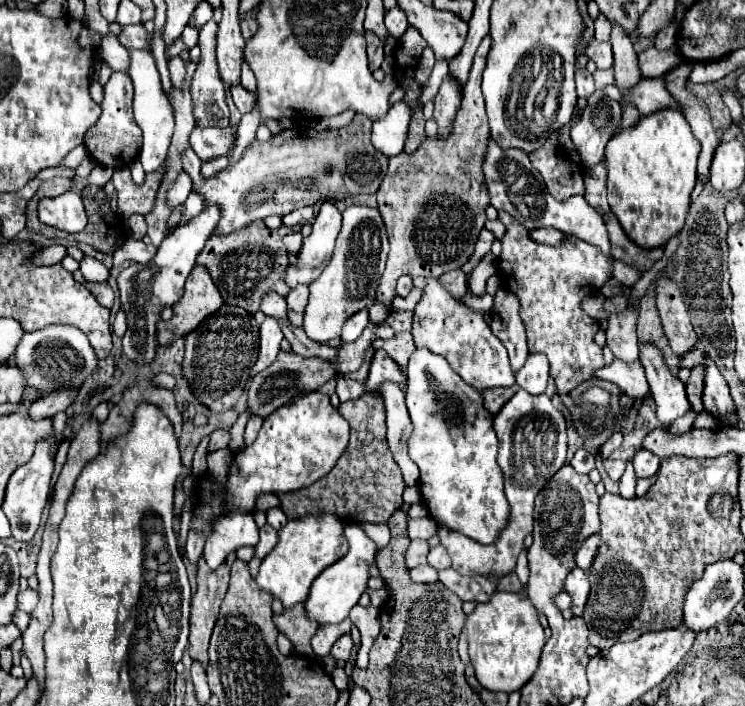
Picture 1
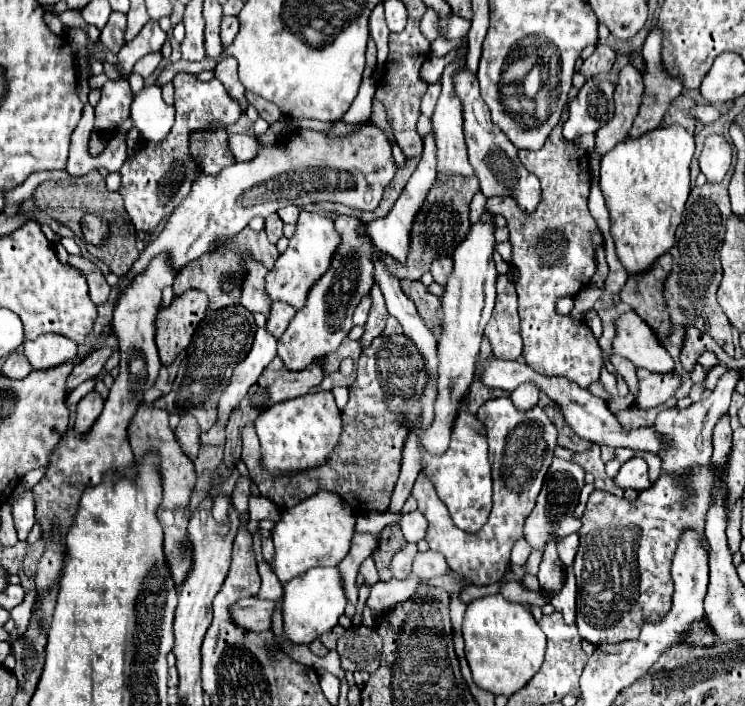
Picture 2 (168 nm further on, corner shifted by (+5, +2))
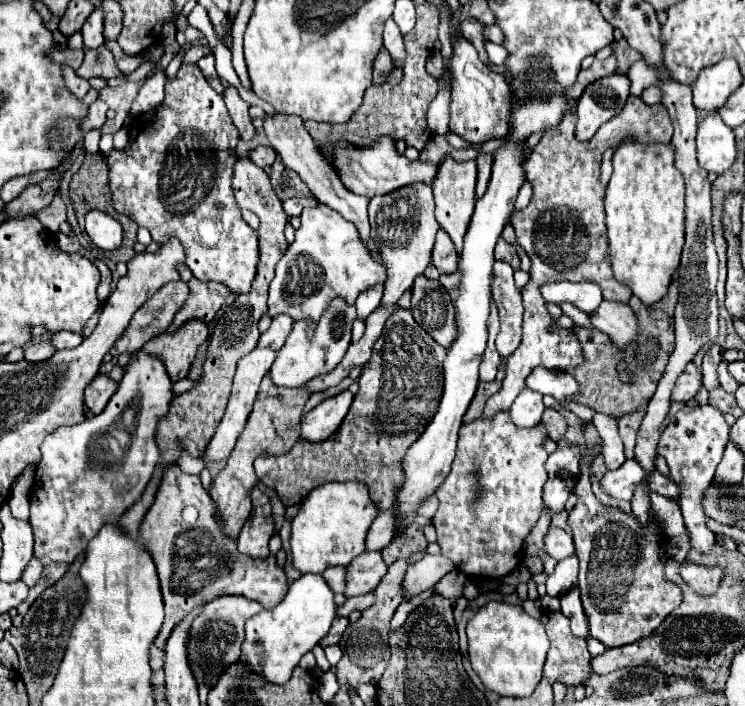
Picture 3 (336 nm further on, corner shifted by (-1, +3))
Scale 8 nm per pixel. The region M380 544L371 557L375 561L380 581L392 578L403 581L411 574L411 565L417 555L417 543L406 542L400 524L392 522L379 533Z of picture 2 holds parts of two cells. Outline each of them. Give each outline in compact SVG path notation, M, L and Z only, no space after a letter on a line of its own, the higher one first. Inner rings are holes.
M392 522L379 533L380 544L371 557L375 561L380 581L391 581L390 563L395 553L407 545L400 524Z
M407 542L403 548L395 553L390 563L391 577L398 581L403 581L411 574L411 565L417 555L417 543Z

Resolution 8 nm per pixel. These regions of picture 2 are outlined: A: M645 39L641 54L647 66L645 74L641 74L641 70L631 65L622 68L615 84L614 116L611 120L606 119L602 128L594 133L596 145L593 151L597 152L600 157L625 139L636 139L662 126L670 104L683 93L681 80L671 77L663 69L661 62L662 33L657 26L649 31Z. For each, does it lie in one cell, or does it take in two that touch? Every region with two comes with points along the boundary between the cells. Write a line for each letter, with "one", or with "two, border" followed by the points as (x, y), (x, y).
A: two, border (643, 74), (644, 88), (641, 101), (633, 122), (627, 131), (627, 137)

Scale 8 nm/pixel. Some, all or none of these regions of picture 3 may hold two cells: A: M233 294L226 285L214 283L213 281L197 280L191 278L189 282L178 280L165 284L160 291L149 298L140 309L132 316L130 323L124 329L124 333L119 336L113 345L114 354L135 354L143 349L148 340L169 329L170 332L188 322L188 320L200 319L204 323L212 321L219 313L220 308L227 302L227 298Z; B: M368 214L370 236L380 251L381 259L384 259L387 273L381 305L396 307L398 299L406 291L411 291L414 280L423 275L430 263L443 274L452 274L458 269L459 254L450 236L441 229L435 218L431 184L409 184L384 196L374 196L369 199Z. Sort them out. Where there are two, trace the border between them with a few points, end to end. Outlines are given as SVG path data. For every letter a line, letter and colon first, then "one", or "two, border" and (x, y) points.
A: two, border (187, 283), (187, 296), (174, 315), (169, 328)
B: two, border (441, 229), (435, 234), (430, 254), (431, 262)

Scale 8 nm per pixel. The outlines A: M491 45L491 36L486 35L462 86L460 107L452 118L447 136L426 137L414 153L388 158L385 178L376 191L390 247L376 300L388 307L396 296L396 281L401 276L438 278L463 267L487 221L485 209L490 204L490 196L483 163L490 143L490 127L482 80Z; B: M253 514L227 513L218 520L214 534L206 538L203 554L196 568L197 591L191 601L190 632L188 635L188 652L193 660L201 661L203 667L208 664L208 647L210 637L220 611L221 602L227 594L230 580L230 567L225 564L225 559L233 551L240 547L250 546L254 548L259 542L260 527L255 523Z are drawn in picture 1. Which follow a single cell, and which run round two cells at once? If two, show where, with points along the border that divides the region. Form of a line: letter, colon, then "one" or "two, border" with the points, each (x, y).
A: one
B: two, border (201, 556), (203, 561), (212, 569), (216, 569), (224, 564)

